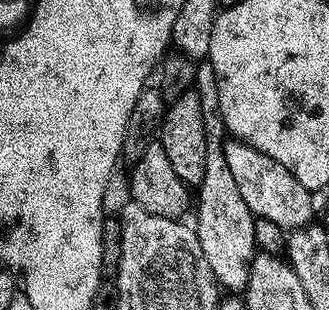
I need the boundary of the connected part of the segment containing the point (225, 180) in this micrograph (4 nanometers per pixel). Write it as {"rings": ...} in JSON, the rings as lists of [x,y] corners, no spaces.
{"rings":[[[207,60],[198,61],[196,65],[197,75],[194,78],[192,89],[197,91],[199,104],[202,107],[207,159],[203,180],[195,194],[197,216],[193,220],[193,227],[203,256],[206,257],[208,267],[211,268],[218,285],[223,288],[227,284],[243,286],[249,279],[249,266],[253,255],[257,252],[254,240],[255,217],[244,203],[239,187],[236,186],[235,176],[232,175],[231,168],[227,166],[225,154],[227,131],[222,109],[219,106],[219,84],[215,80],[215,68]]]}

